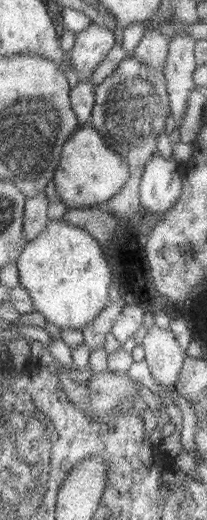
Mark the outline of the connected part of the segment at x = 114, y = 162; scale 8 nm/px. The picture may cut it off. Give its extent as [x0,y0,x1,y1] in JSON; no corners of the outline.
[55,127,132,207]

